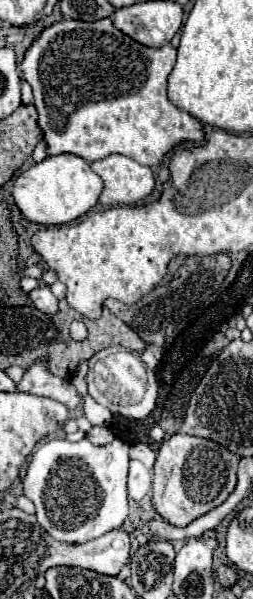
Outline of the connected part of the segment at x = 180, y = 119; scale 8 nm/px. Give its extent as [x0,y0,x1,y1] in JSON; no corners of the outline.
[19,18,201,166]

